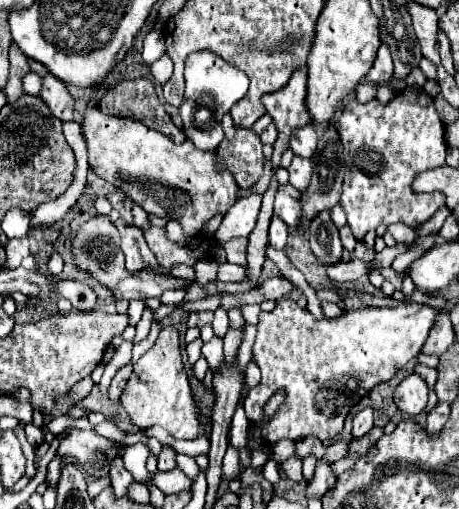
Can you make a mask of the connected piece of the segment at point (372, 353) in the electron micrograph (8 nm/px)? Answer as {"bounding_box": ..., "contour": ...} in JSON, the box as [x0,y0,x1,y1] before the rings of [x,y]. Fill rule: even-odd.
{"bounding_box":[245,299,437,445],"contour":[[[279,299],[275,311],[259,315],[253,361],[263,377],[245,401],[249,423],[261,429],[265,445],[281,439],[301,441],[309,435],[321,441],[333,439],[341,433],[353,405],[421,353],[437,315],[433,307],[405,303],[393,309],[349,309],[335,319],[319,321],[293,299]],[[277,391],[285,393],[285,401],[275,415],[263,417],[263,407]]]}

